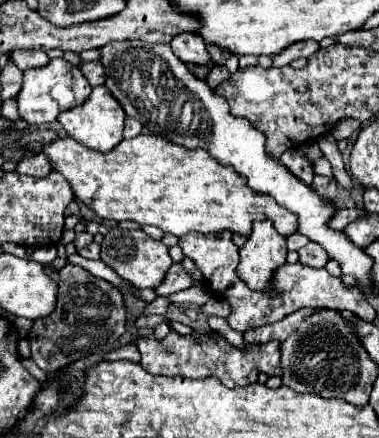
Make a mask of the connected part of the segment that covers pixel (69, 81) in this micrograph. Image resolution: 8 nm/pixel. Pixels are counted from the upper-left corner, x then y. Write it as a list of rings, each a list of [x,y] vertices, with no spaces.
[[[56,58],[56,60],[50,60],[42,68],[32,68],[32,70],[24,72],[22,90],[20,90],[18,98],[16,98],[16,102],[18,102],[18,114],[28,124],[54,122],[60,112],[76,108],[78,104],[86,102],[86,98],[90,96],[90,92],[92,92],[92,86],[82,76],[80,68],[72,66],[64,58]]]

